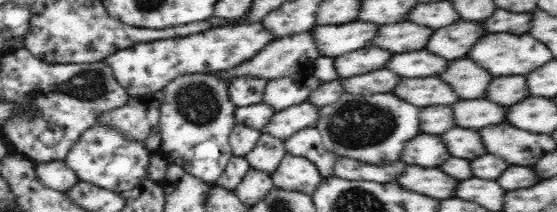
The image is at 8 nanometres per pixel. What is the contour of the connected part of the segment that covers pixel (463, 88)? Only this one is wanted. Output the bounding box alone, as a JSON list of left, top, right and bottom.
[440,59,492,99]

